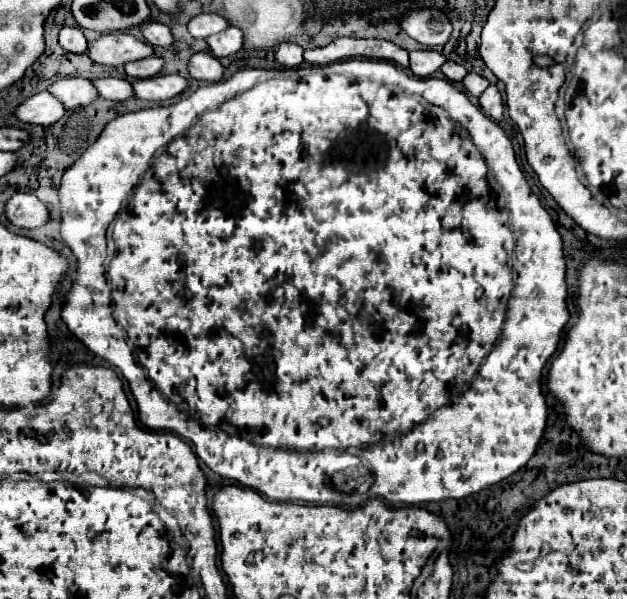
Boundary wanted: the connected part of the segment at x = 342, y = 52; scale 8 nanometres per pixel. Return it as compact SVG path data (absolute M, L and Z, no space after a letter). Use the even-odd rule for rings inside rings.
M337 38L335 42L323 48L305 50L303 58L309 64L317 64L317 66L325 66L345 58L381 58L381 60L391 60L401 68L409 66L407 50L395 46L393 42L375 40L375 38Z

